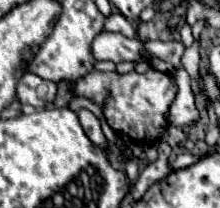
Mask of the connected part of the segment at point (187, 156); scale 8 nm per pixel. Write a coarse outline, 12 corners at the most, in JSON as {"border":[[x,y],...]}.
{"border":[[187,152],[172,162],[173,170],[184,169],[201,159],[201,154]]}

